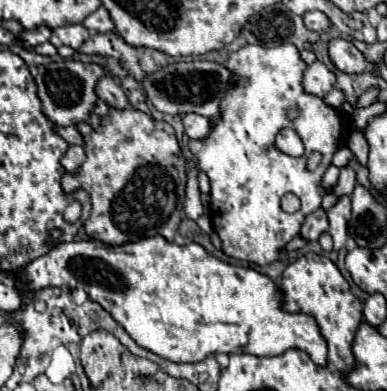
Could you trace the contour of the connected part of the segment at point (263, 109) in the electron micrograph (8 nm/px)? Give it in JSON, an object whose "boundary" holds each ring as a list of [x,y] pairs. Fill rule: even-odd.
{"boundary":[[[282,43],[278,47],[260,47],[260,45],[246,45],[238,49],[236,53],[230,53],[230,59],[226,61],[226,67],[242,79],[240,85],[236,85],[232,91],[228,91],[222,99],[222,119],[214,123],[210,135],[200,141],[190,141],[192,155],[198,159],[200,169],[208,175],[210,179],[210,219],[212,225],[222,239],[222,253],[240,261],[248,261],[254,265],[268,265],[278,259],[280,249],[298,235],[300,225],[304,217],[320,207],[324,189],[318,185],[324,171],[332,163],[332,155],[338,149],[340,137],[346,133],[348,125],[344,123],[344,117],[340,111],[324,105],[322,99],[308,95],[302,89],[302,71],[304,71],[304,61],[298,55],[298,49],[290,43]],[[298,107],[300,115],[296,121],[286,119],[286,109]],[[290,127],[298,133],[298,137],[304,143],[306,153],[302,157],[290,157],[282,153],[274,139],[280,129]],[[318,151],[322,153],[322,161],[314,171],[308,171],[306,163],[308,157]],[[286,193],[294,193],[300,197],[302,207],[296,213],[286,213],[280,207],[280,199]]]}

